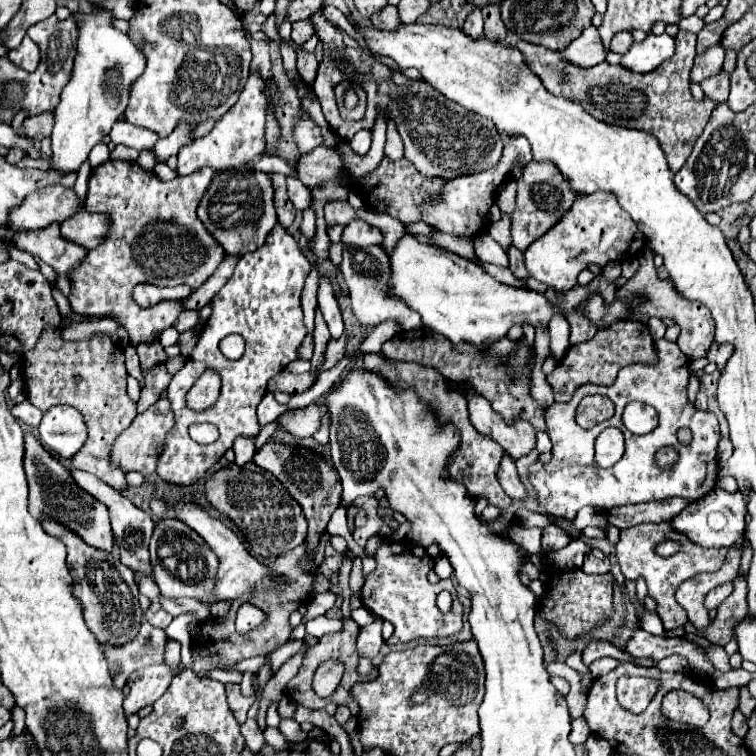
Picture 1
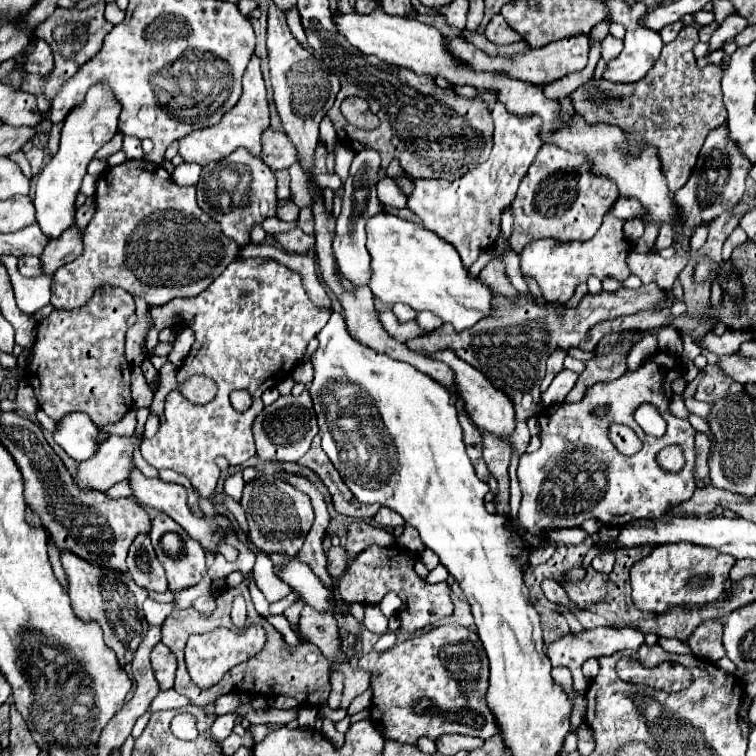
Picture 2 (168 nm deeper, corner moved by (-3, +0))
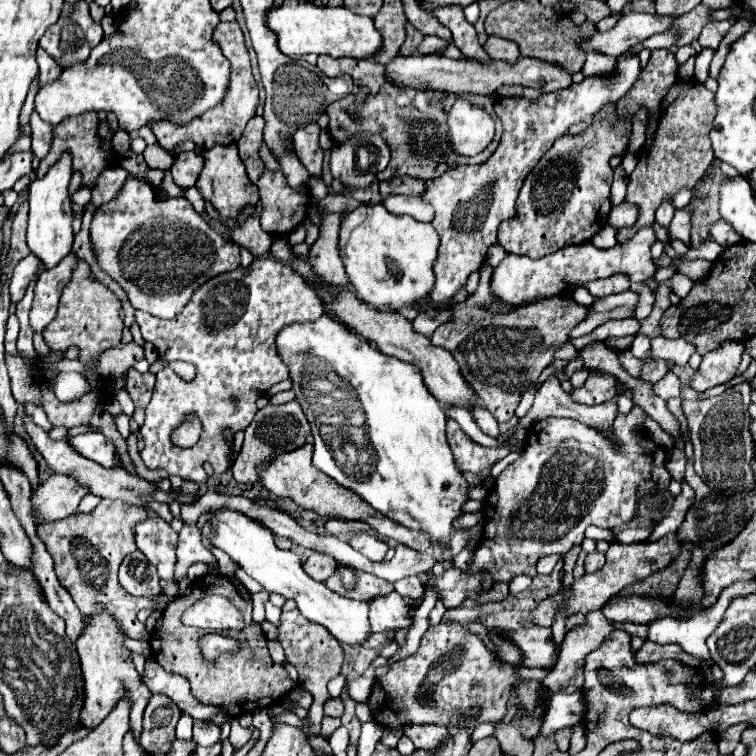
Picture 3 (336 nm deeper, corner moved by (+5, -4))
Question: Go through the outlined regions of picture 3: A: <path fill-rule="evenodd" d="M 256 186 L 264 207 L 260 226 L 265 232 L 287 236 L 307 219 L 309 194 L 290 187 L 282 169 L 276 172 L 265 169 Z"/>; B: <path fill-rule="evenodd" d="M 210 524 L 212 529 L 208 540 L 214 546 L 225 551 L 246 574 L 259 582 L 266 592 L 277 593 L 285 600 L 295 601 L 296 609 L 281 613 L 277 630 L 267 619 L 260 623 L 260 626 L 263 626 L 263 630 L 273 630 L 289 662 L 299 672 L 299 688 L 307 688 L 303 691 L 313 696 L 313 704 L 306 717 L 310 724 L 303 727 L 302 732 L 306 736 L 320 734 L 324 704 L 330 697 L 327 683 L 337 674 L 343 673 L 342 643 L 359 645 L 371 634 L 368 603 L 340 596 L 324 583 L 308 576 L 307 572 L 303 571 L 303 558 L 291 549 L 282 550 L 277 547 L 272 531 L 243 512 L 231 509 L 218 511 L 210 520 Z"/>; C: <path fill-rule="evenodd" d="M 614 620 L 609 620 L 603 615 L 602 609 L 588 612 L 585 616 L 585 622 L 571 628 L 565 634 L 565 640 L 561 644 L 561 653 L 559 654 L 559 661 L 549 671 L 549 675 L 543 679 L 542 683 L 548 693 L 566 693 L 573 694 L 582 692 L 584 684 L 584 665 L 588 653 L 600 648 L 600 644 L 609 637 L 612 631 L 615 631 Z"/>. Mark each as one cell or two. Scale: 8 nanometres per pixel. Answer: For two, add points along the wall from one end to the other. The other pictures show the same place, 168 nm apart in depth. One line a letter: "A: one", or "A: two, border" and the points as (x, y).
A: one
B: two, border (295, 609), (311, 621), (323, 625), (341, 643)
C: one

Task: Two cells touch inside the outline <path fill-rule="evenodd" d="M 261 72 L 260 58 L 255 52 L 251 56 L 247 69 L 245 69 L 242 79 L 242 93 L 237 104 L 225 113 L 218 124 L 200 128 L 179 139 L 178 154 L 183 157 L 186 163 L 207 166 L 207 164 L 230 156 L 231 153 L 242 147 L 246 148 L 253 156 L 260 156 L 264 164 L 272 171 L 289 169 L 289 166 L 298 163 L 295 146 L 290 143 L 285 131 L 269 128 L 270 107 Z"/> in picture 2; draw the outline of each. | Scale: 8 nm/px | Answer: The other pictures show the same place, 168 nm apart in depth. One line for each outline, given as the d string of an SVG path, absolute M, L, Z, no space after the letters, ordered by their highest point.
M255 52L251 56L247 69L245 69L242 79L242 93L237 104L225 113L218 124L200 128L179 139L178 154L183 157L186 163L195 163L202 167L207 166L207 164L230 156L231 153L242 147L246 148L253 156L260 156L260 149L262 149L260 136L262 136L264 129L270 127L270 107L261 72L260 58Z
M264 129L260 143L260 158L270 170L289 169L289 166L298 163L295 146L290 143L284 130Z

